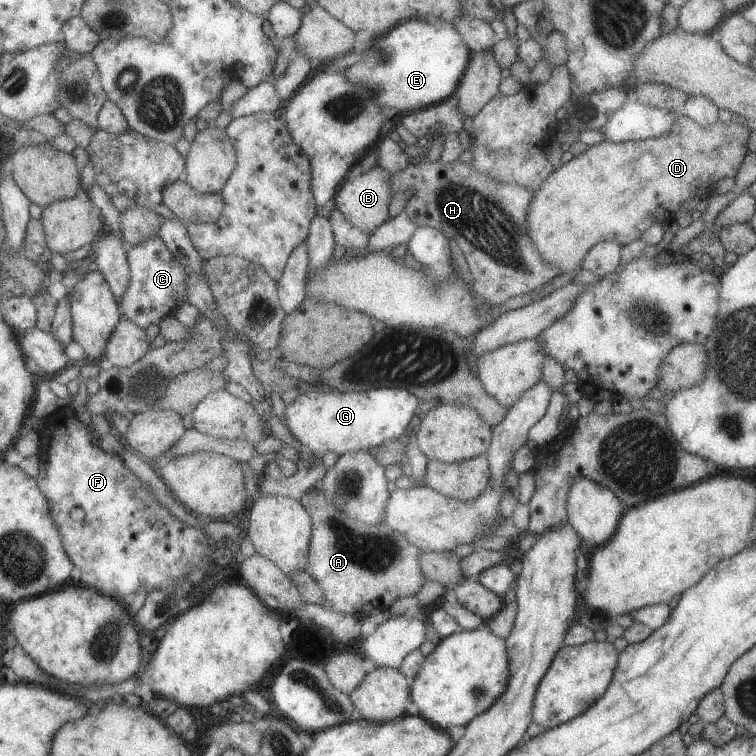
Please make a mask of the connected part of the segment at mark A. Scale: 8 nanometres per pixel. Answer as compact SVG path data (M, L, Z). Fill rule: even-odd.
M319 485L307 492L301 498L301 502L307 507L314 520L310 559L305 571L321 585L326 596L325 606L346 615L358 616L363 621L371 611L391 610L396 600L414 597L421 592L423 584L428 580L420 563L424 550L412 543L402 532L397 532L389 525L368 525L351 518L345 510L339 510L333 501L320 492Z

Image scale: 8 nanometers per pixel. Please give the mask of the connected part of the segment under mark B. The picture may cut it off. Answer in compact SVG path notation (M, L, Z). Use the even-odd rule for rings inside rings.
M376 165L364 174L355 171L342 184L334 202L352 225L373 235L391 218L390 206L393 196L390 189L390 176L387 169Z

